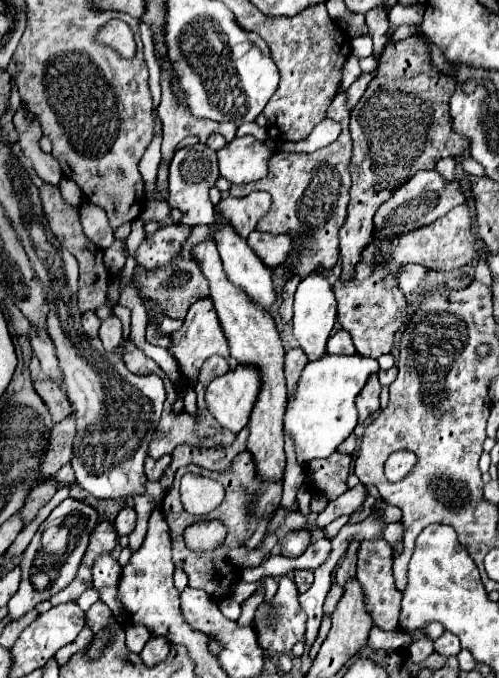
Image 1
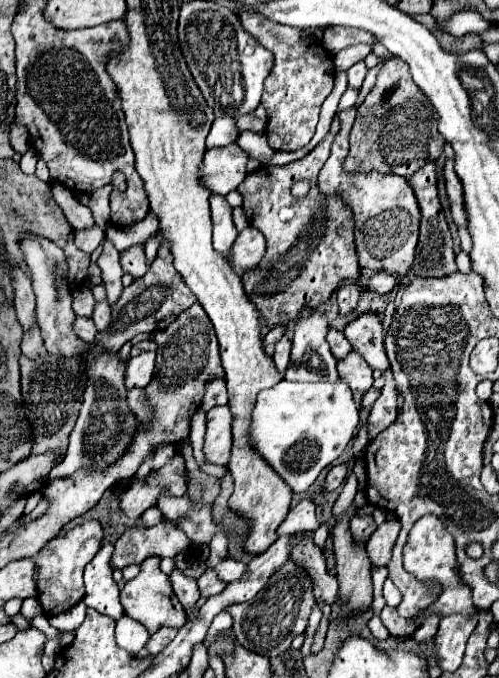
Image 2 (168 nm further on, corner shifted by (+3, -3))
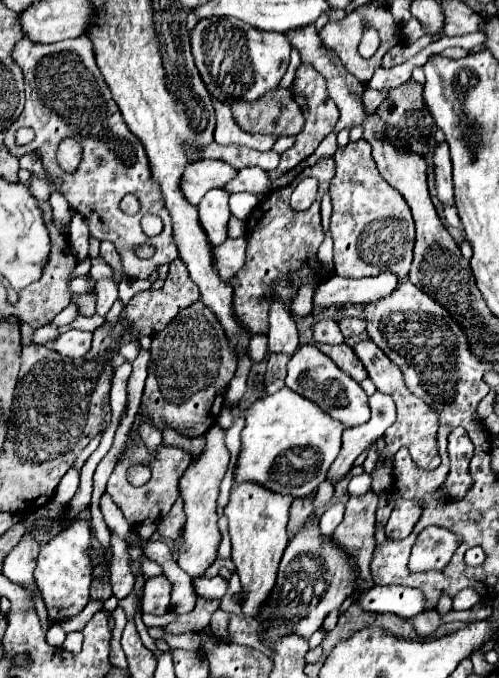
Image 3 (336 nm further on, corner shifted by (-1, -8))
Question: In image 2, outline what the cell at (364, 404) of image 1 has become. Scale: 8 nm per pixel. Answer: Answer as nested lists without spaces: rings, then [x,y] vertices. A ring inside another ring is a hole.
[[[355,351],[349,353],[345,359],[341,359],[337,363],[339,375],[343,379],[347,379],[347,383],[351,385],[351,391],[355,395],[355,405],[361,409],[361,395],[373,385],[373,371],[371,367],[363,361],[363,357],[359,357]]]

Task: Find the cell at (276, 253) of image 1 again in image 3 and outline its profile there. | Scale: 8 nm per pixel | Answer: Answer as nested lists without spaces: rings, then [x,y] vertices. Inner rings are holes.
[[[227,238],[227,242],[223,242],[223,246],[215,246],[211,248],[211,254],[215,254],[215,268],[219,278],[223,278],[223,282],[231,280],[245,264],[245,248],[247,248],[247,240],[245,238]]]

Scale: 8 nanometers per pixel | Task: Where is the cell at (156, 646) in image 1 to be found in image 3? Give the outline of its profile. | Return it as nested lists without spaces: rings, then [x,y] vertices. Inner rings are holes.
[[[199,598],[197,604],[195,604],[195,610],[179,616],[177,620],[173,620],[171,624],[167,624],[165,628],[173,634],[181,634],[181,632],[201,632],[209,626],[209,620],[211,620],[211,614],[219,608],[219,600],[205,600],[205,598]]]

